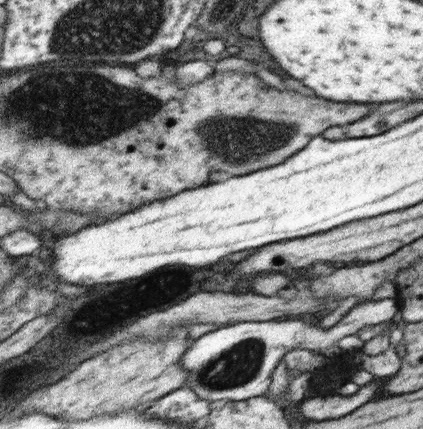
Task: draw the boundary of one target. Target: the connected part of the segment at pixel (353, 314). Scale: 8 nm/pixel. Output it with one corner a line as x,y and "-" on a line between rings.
396,298
367,300
354,304
335,325
321,329
318,324
285,320
285,322
237,322
218,327
192,340
180,360
180,368
188,372
182,386
186,386
201,400
241,401
261,396
269,386
269,376
279,364
281,356
291,348
319,350
330,359
339,356
343,350
337,347
337,340
349,334
356,334
364,326
388,322
395,316
399,301

